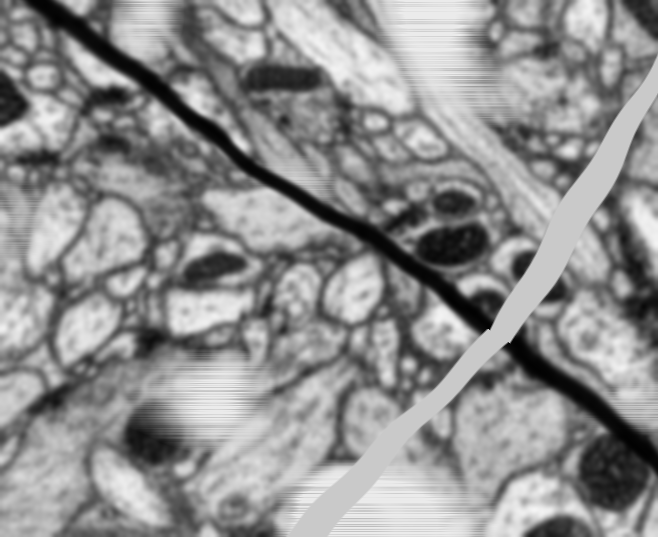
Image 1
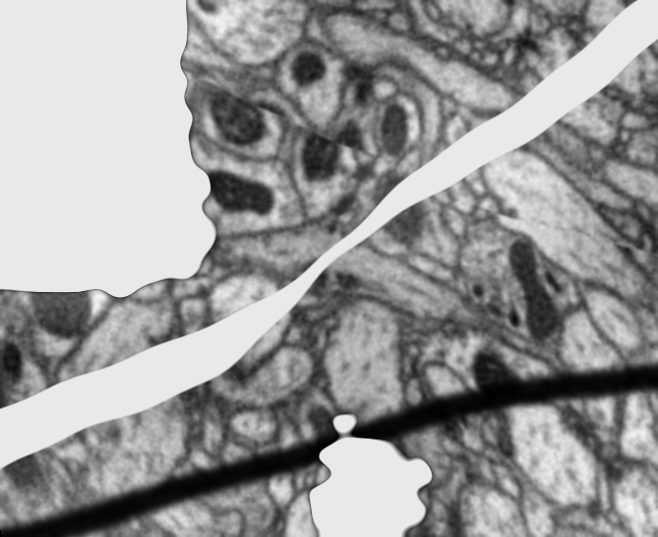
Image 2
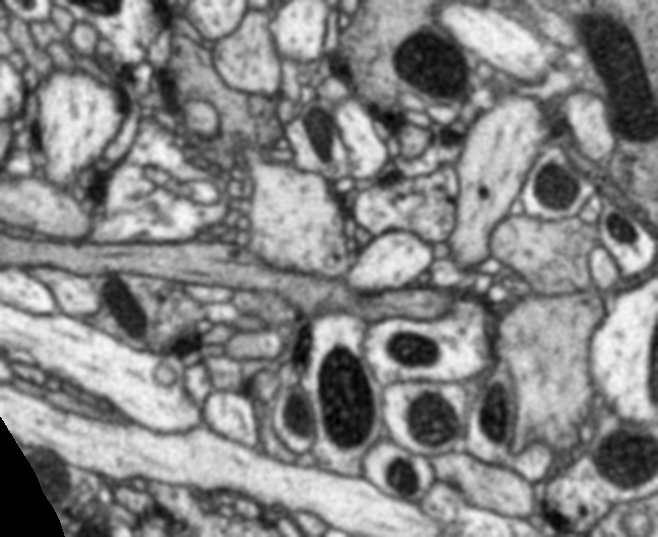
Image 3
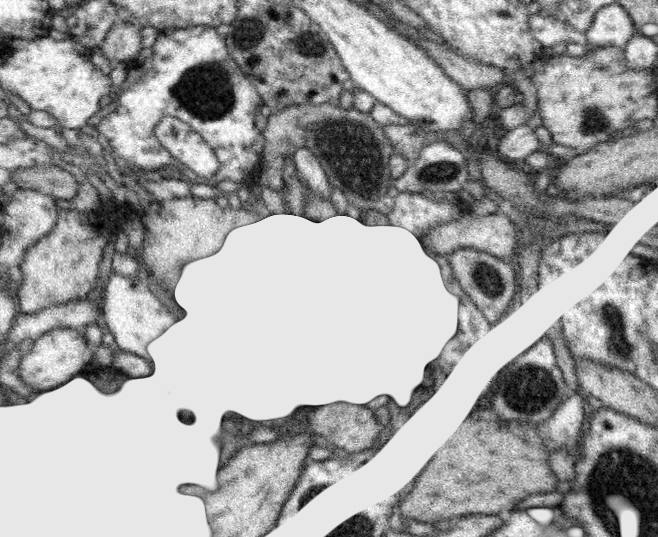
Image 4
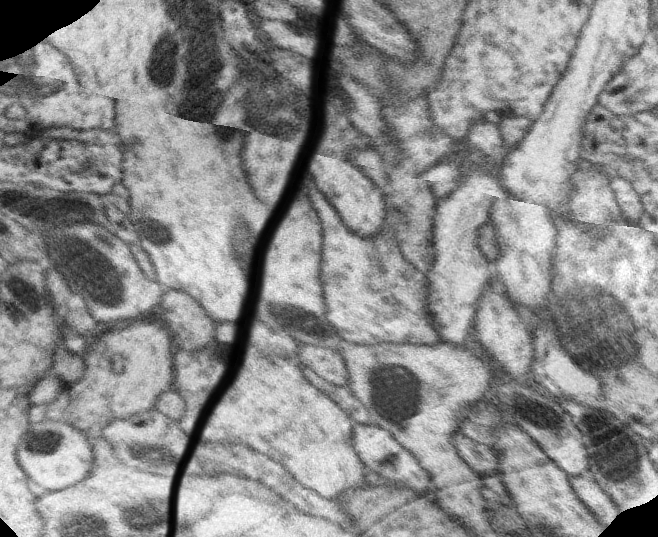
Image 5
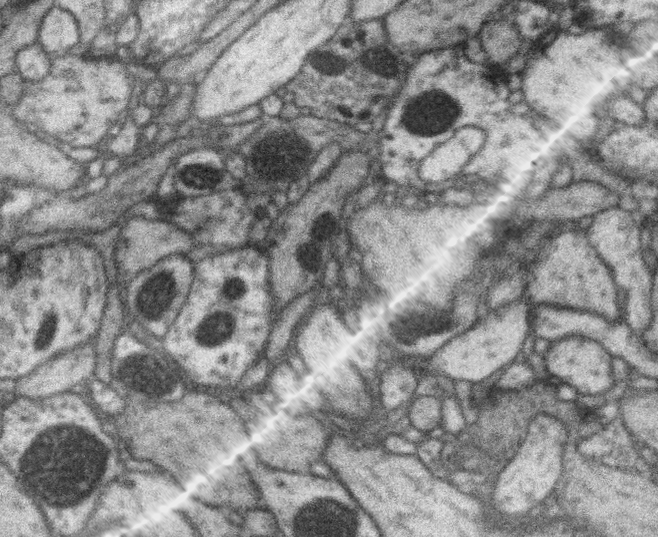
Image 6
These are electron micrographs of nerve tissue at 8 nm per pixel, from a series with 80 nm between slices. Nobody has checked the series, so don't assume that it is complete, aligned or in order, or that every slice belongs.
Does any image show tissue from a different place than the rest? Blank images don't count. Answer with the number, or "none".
5

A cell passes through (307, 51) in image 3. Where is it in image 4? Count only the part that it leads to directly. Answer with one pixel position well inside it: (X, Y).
(59, 354)

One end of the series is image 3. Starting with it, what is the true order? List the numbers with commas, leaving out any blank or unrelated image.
3, 1, 2, 6, 4

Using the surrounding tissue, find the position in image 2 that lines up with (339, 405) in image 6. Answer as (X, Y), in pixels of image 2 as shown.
(192, 325)

